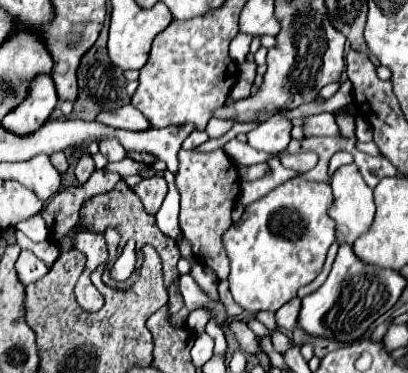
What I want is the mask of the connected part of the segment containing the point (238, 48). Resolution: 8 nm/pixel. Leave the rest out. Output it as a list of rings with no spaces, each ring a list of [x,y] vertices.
[[[238,34],[232,42],[230,42],[230,58],[234,58],[238,64],[242,64],[246,60],[246,54],[250,50],[250,42],[252,38],[246,34]]]

